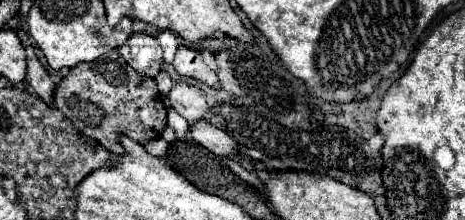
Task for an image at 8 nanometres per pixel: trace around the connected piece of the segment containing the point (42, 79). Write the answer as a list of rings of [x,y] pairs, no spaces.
[[[18,27],[16,29],[20,41],[24,43],[26,47],[26,55],[28,55],[28,75],[26,75],[26,81],[28,85],[32,87],[32,91],[44,101],[48,103],[50,107],[54,107],[54,89],[56,89],[56,83],[52,81],[52,77],[48,75],[48,71],[42,67],[42,63],[38,61],[36,57],[36,51],[34,47],[28,43],[28,35]]]

